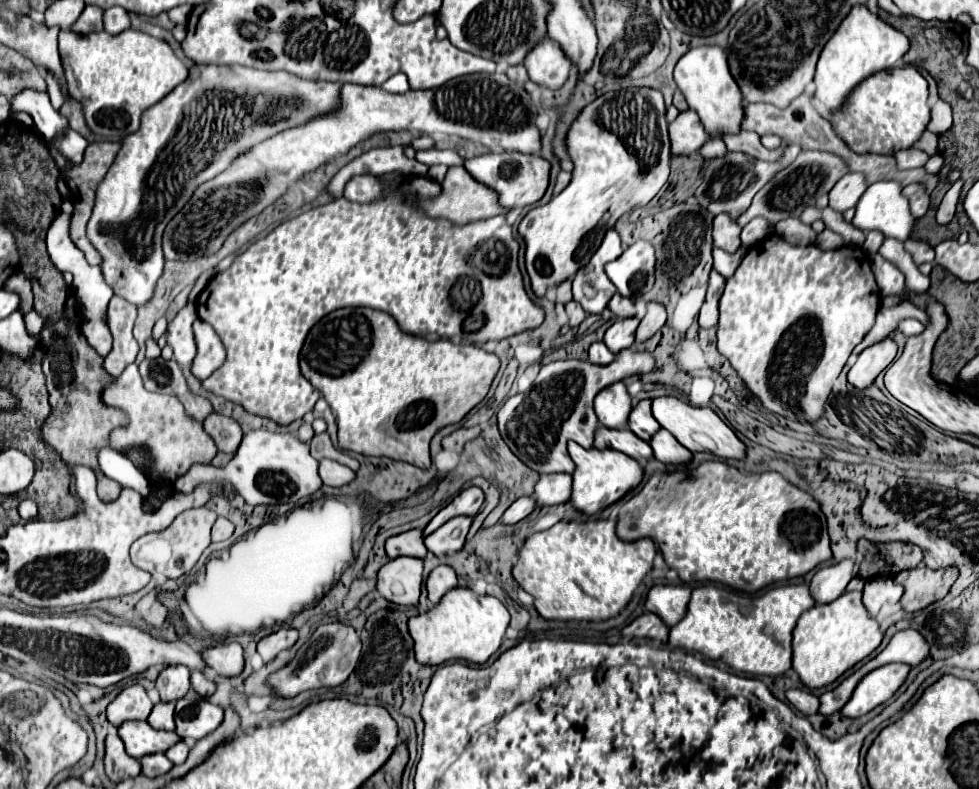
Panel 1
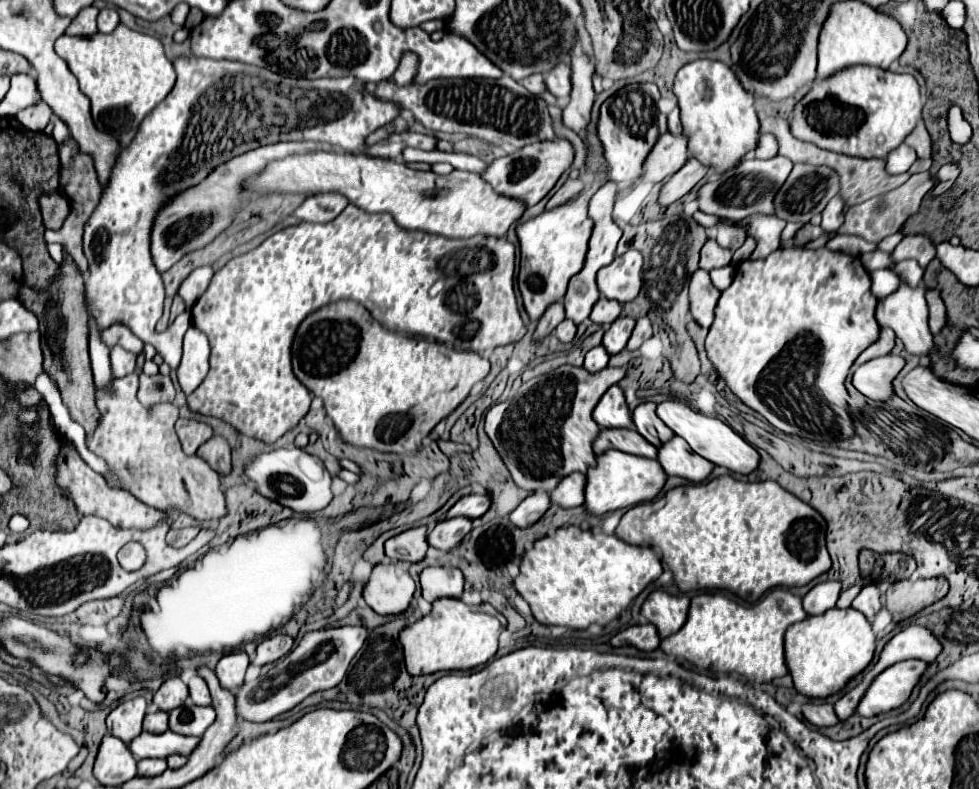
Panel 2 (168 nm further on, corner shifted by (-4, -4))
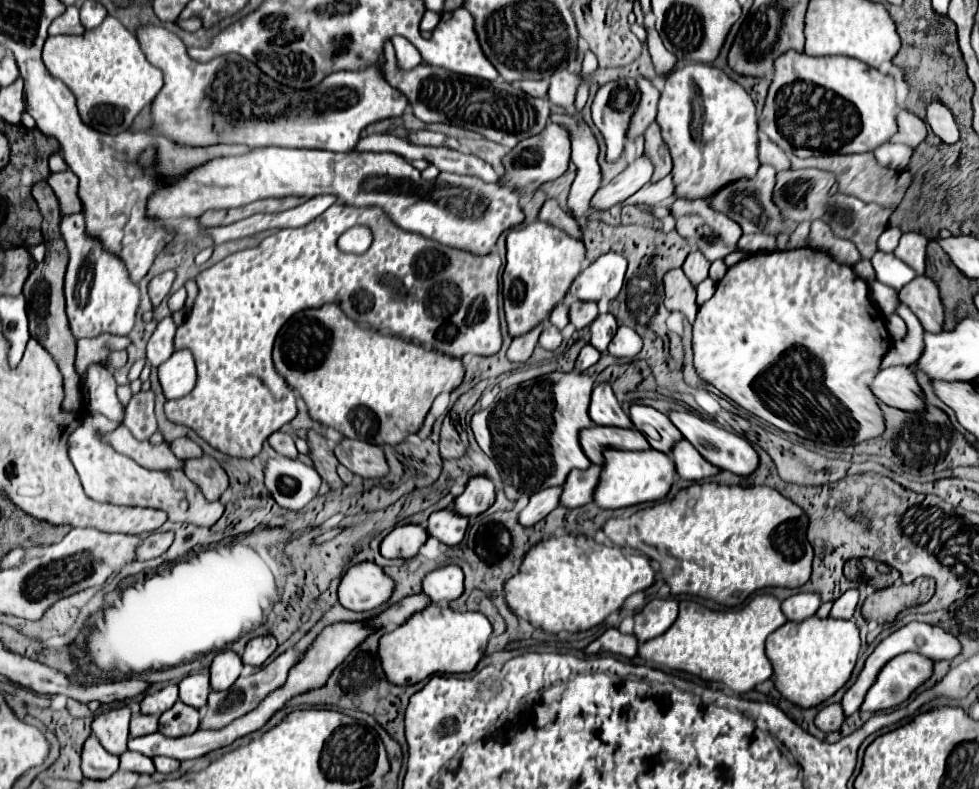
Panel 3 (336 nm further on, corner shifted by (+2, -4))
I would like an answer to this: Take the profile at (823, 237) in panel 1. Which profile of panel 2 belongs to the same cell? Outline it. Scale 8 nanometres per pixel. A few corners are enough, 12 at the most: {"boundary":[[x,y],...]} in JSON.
{"boundary":[[840,195],[822,211],[822,229],[834,233],[844,223],[844,199]]}

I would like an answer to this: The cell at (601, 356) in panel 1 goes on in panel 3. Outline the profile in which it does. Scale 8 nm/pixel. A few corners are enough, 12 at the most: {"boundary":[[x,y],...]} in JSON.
{"boundary":[[584,345],[578,359],[578,373],[586,371],[600,359],[600,351]]}

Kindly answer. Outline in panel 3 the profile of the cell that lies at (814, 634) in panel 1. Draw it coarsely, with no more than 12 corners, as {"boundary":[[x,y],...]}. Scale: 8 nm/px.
{"boundary":[[784,623],[766,641],[774,685],[818,707],[852,675],[858,627]]}

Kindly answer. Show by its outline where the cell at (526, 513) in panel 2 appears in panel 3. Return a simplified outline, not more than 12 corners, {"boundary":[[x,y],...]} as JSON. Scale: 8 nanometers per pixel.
{"boundary":[[548,487],[530,497],[518,521],[536,525],[560,505],[562,487]]}

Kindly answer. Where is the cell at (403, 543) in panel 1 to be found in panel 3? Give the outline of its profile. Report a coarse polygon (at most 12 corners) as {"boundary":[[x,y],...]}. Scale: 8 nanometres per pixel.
{"boundary":[[402,525],[384,537],[386,559],[410,559],[426,543],[422,525]]}

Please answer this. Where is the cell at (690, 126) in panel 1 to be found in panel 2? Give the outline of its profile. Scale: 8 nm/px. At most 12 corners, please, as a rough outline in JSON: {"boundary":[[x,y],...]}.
{"boundary":[[660,135],[642,181],[658,183],[690,157],[688,135]]}

